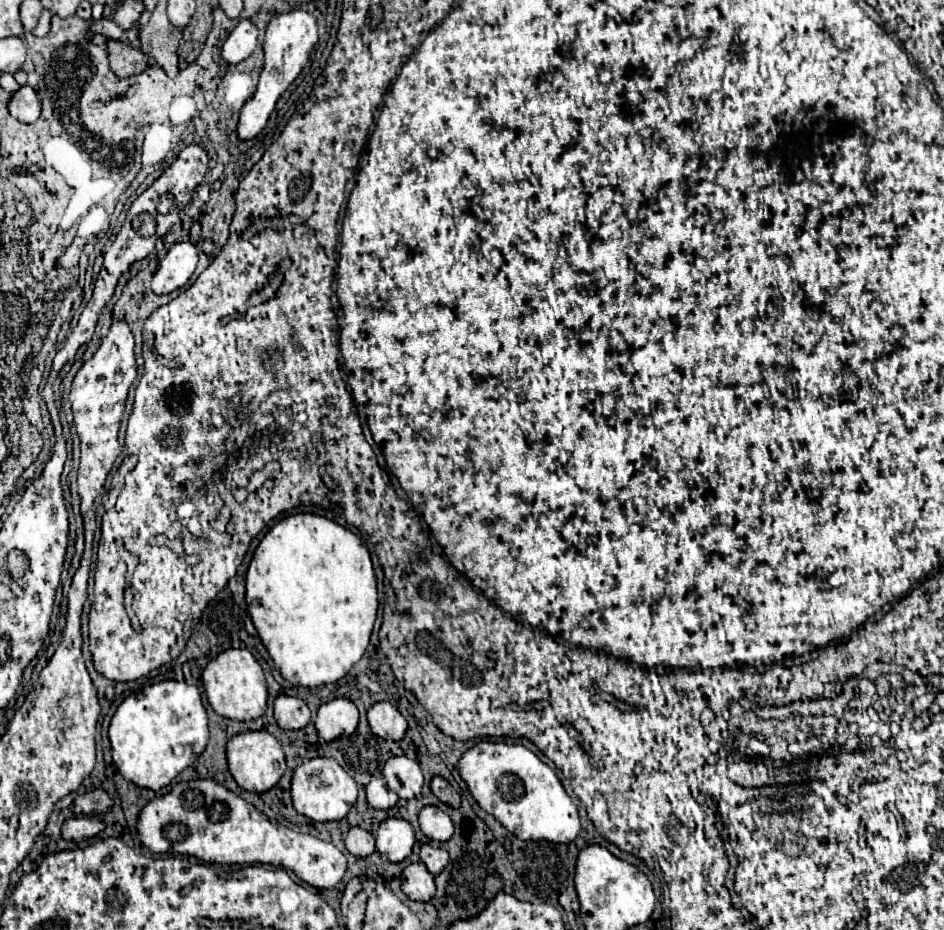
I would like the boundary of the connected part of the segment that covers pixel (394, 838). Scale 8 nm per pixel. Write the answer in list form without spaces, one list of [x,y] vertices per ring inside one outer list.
[[[386,819],[376,833],[376,851],[392,863],[402,863],[414,847],[414,829],[404,819]]]

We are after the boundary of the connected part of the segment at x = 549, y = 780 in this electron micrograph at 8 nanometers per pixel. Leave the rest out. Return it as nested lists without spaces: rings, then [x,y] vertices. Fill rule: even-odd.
[[[480,741],[462,755],[458,773],[476,803],[518,839],[570,843],[578,837],[580,819],[576,805],[564,791],[558,775],[524,745]]]

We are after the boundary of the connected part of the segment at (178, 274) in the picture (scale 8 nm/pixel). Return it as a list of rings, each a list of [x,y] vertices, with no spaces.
[[[188,241],[176,243],[168,249],[166,257],[160,261],[154,277],[152,277],[152,291],[156,295],[170,295],[184,287],[192,277],[198,263],[196,247]]]

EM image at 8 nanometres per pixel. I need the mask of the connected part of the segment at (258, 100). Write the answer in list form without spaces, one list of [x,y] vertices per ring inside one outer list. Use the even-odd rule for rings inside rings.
[[[292,9],[288,13],[276,15],[268,23],[266,33],[264,33],[264,67],[260,73],[258,89],[256,89],[254,97],[250,101],[246,101],[246,105],[240,111],[240,121],[238,121],[240,139],[252,139],[266,127],[276,101],[290,87],[290,83],[300,75],[316,41],[318,41],[316,17],[304,9]]]

